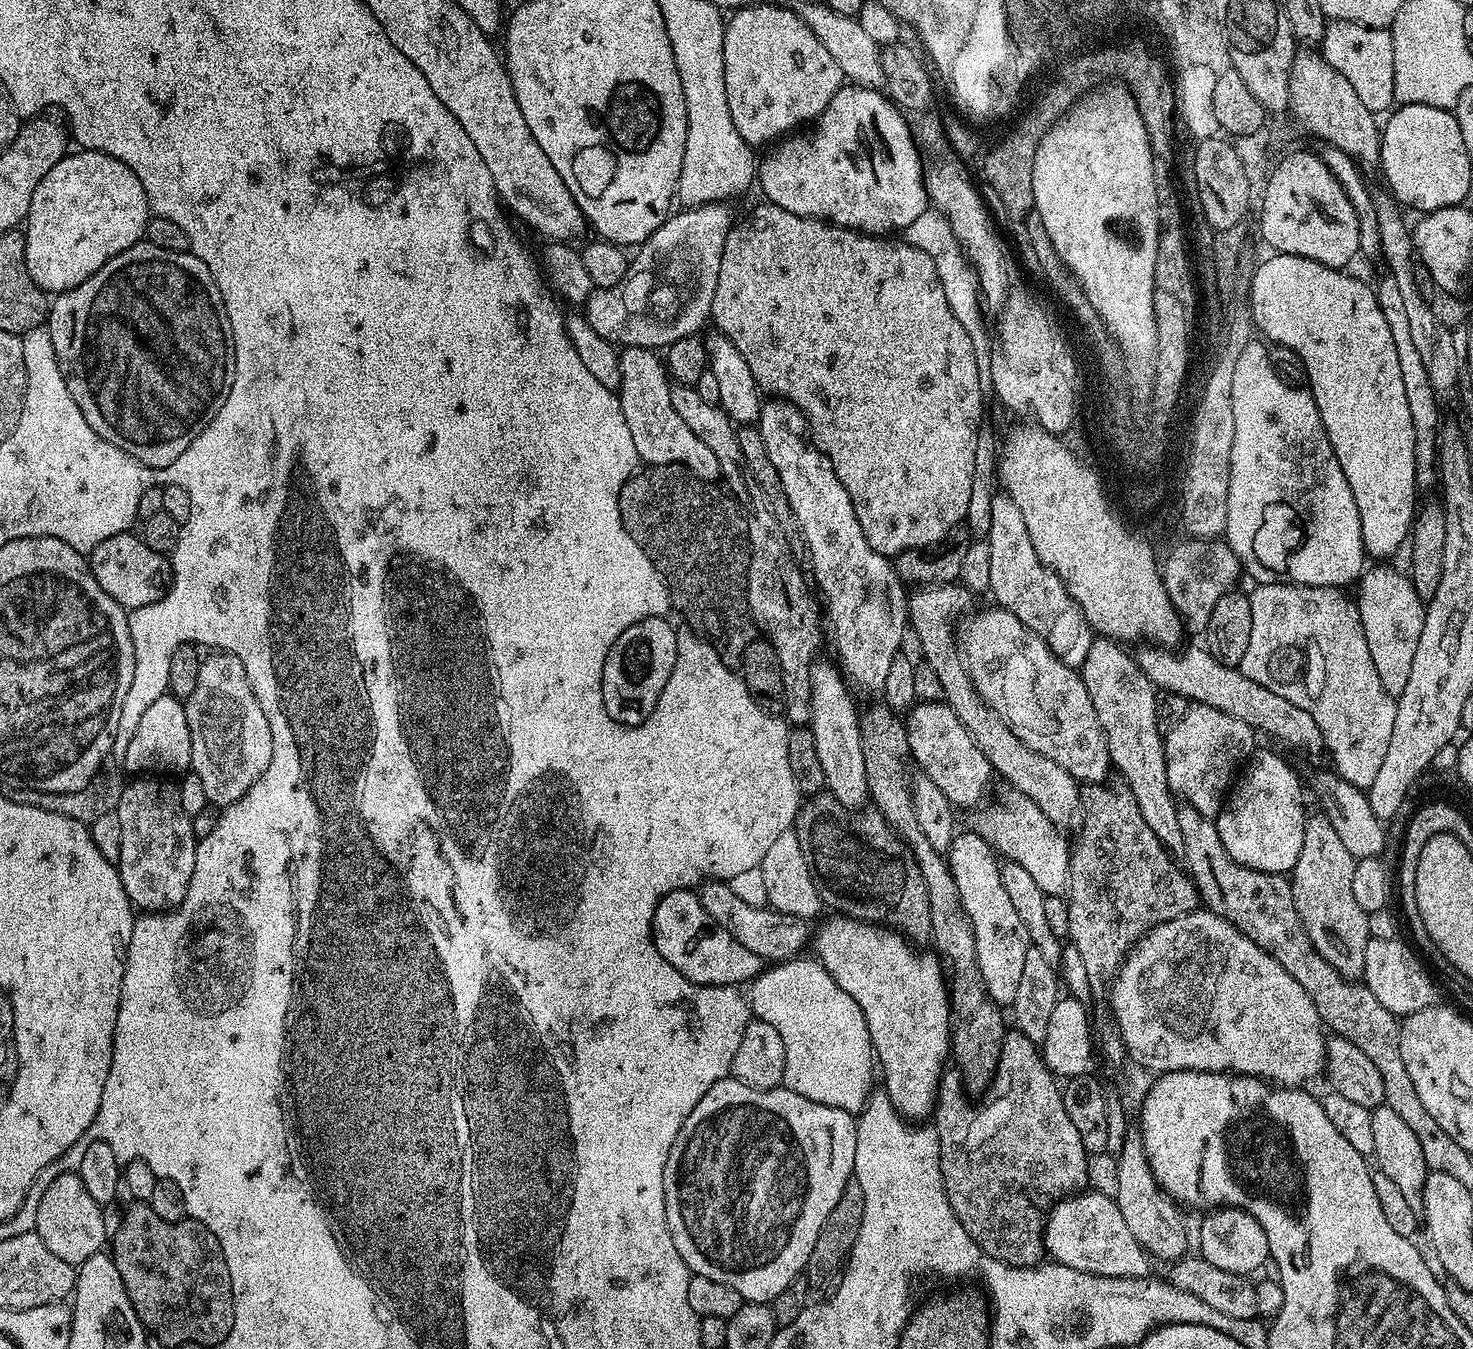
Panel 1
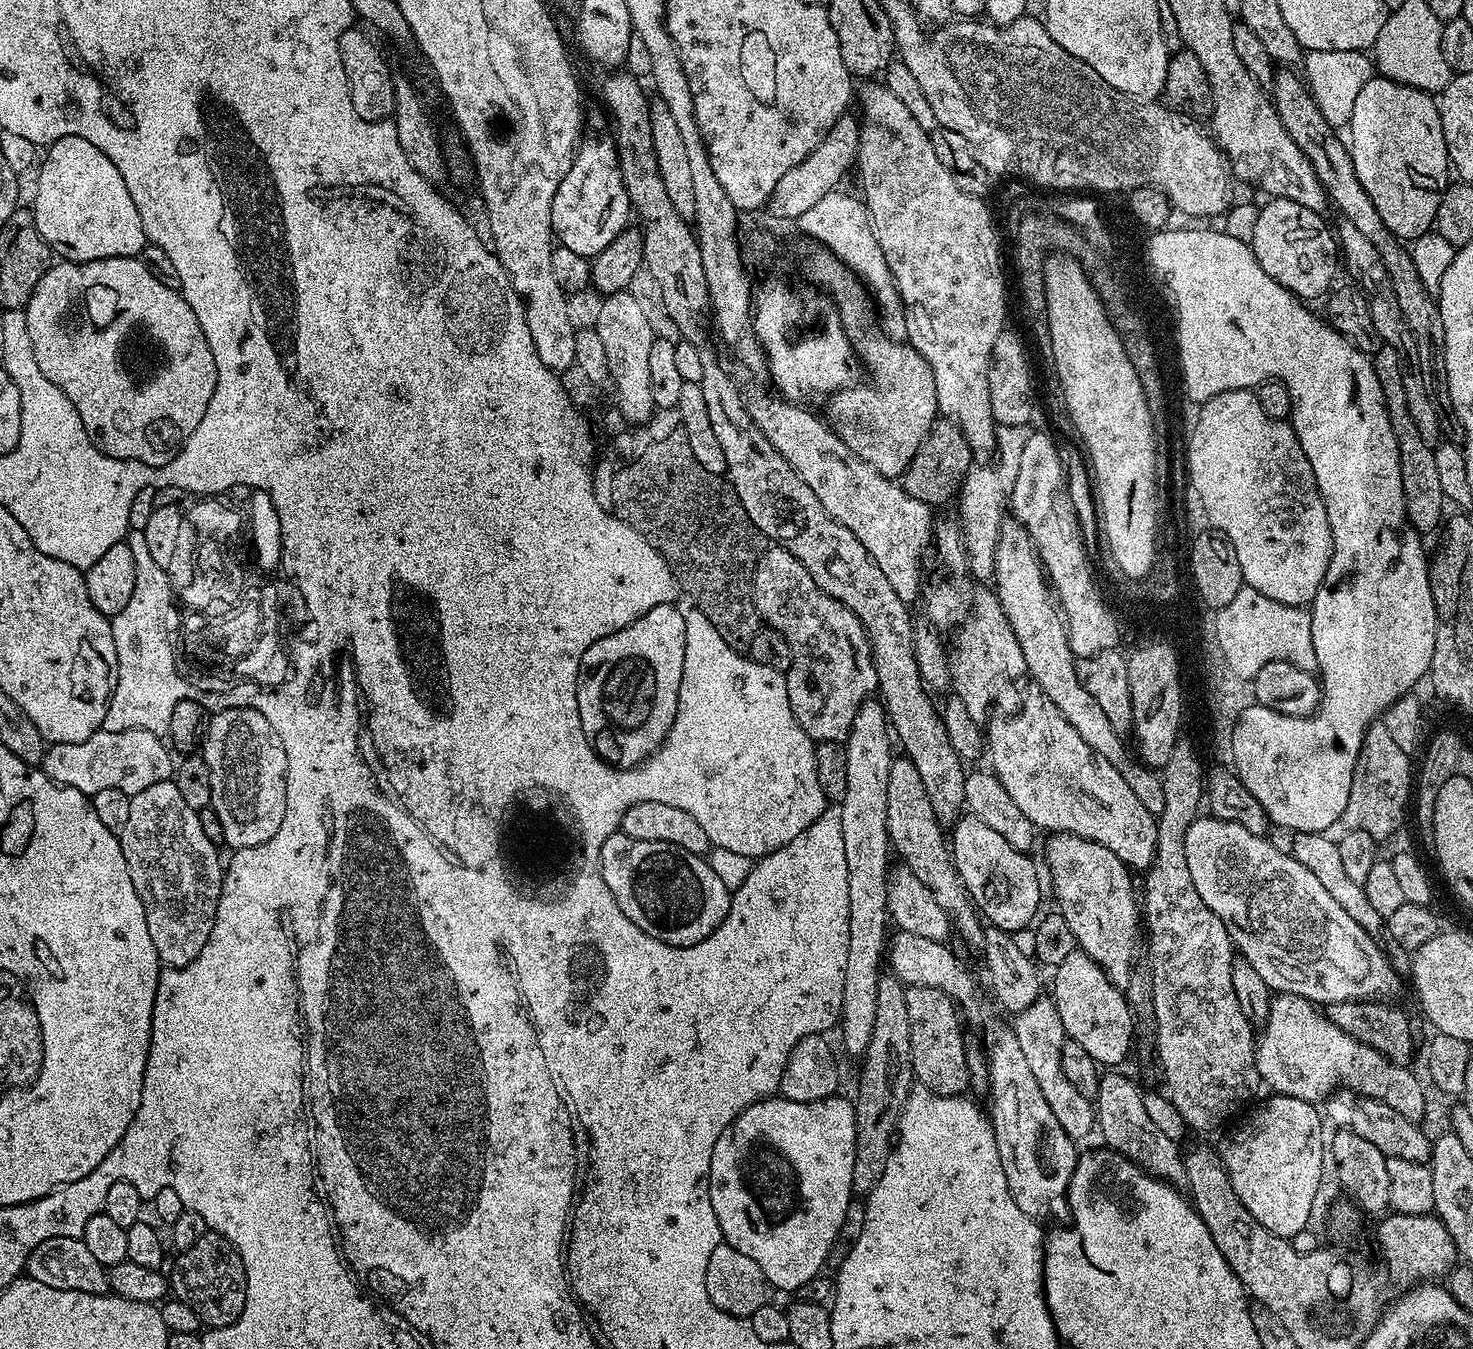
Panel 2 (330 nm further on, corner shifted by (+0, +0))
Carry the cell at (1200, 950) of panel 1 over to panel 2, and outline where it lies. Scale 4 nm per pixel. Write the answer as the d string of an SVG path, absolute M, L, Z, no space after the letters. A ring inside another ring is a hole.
M1282 992L1272 997L1270 1014L1266 1022L1259 1029L1256 1036L1256 1065L1261 1081L1268 1084L1273 1093L1280 1093L1290 1098L1304 1099L1311 1102L1320 1102L1332 1095L1333 1092L1344 1089L1356 1092L1360 1097L1377 1100L1390 1110L1398 1110L1406 1118L1420 1122L1424 1119L1427 1095L1426 1089L1420 1085L1420 1080L1411 1071L1411 1067L1395 1064L1369 1044L1355 1040L1350 1034L1338 1030L1334 1022L1311 1000L1302 998L1298 994Z

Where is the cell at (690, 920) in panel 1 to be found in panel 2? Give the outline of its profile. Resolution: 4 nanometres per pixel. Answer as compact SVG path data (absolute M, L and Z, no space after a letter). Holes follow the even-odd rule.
M617 830L602 842L600 873L614 894L614 902L650 938L670 946L702 942L728 916L730 889L710 870L704 856L695 856L673 844L630 838Z

